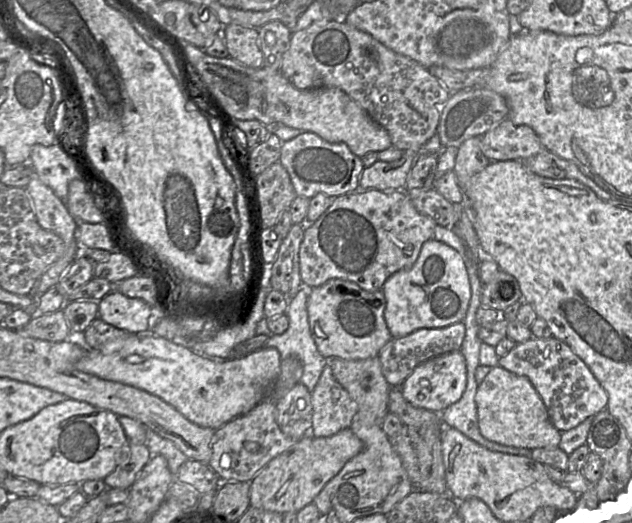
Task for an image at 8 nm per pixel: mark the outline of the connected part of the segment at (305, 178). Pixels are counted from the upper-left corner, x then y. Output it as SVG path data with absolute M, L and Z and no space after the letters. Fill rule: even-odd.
M303 132L295 138L283 142L279 162L288 172L295 193L298 196L306 197L308 199L318 193L324 193L327 196L334 198L357 191L360 189L359 177L365 168L361 158L353 154L347 144L343 142L327 142L312 132Z

